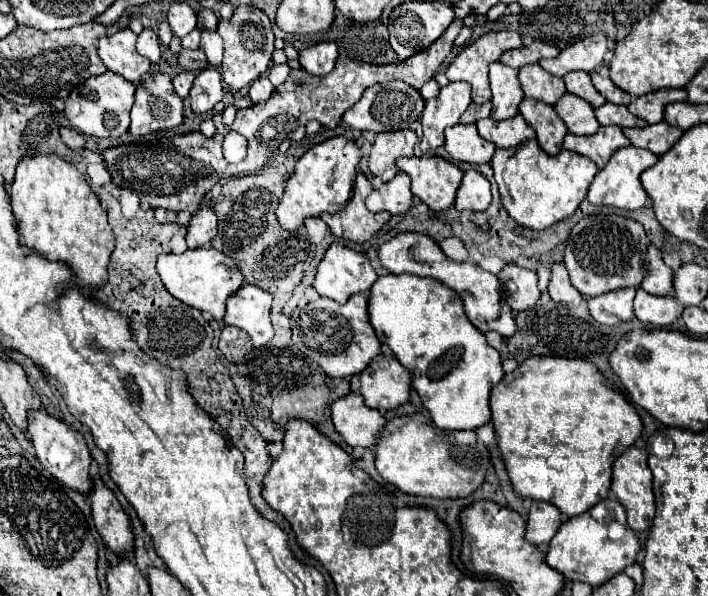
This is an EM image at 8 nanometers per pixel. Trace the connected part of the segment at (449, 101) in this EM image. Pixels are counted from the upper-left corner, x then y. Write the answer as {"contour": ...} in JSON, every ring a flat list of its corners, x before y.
{"contour":[[451,82,441,88,439,96,427,100,425,112,421,116,423,138,421,150,435,150,445,144,443,130,455,126,461,114,471,104,471,84,469,82]]}

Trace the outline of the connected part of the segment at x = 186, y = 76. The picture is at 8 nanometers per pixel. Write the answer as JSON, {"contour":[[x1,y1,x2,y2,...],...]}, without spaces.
{"contour":[[181,72,181,74,177,74,177,76,173,78,175,92,177,92,181,98,187,98,193,80,195,80,195,74,193,74,193,72]]}

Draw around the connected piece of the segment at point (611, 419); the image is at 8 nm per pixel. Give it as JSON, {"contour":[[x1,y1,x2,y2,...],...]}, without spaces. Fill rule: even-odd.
{"contour":[[527,358,493,388,491,412,513,490,523,498,543,500,533,502,529,512,525,538,531,544,543,544,555,536,561,512,579,516,605,500,615,458,643,432,635,406,601,382,601,372,593,362,581,358]]}

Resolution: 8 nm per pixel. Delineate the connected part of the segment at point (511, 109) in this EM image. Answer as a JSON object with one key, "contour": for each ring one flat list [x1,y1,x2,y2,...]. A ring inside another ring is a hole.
{"contour":[[495,62,489,66,489,80,491,80,491,90,493,90,493,120,507,120,513,118,519,112,519,104,525,98,517,70,509,68,501,62]]}

